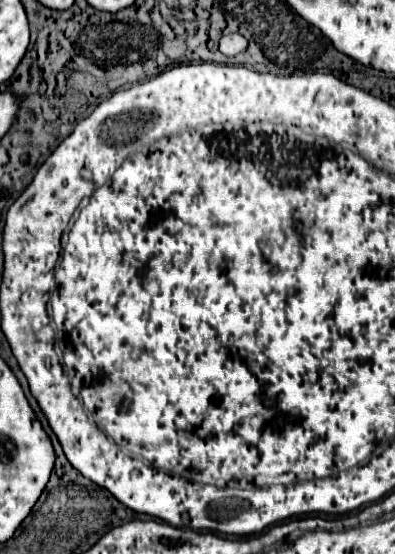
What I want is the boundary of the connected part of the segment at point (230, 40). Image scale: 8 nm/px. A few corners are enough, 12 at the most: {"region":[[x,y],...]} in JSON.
{"region":[[227,34],[219,42],[219,52],[237,56],[247,48],[241,34]]}

